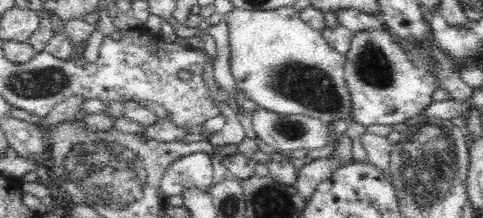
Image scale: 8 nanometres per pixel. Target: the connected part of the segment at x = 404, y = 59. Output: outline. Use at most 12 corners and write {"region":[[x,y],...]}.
{"region":[[388,30],[352,33],[352,118],[409,123],[435,78]]}

